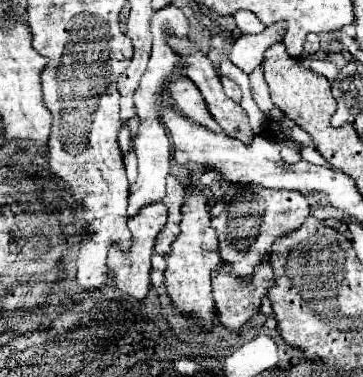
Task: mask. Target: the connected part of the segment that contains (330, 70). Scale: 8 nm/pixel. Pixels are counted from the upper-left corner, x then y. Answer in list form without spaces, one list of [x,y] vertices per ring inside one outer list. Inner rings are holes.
[[[306,60],[306,66],[312,66],[312,70],[316,70],[318,74],[324,74],[330,82],[336,78],[338,68],[332,62],[322,62],[322,60]]]

